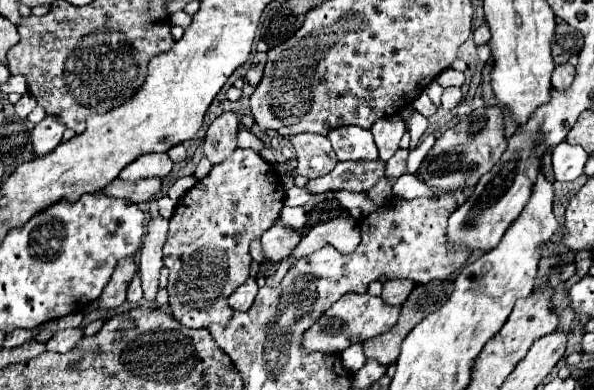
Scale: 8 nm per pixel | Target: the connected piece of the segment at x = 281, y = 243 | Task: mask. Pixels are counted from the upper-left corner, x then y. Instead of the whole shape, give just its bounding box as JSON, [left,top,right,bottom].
[261,221,301,261]

